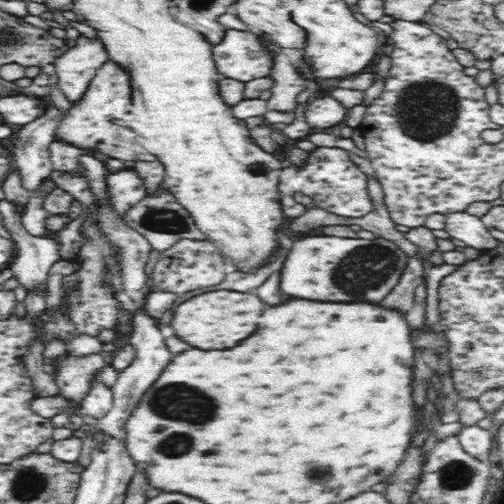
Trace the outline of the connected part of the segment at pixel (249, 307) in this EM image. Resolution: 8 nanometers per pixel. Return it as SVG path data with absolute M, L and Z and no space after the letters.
M232 290L204 292L198 296L192 296L190 300L174 308L172 328L178 338L182 338L194 348L204 348L204 350L232 348L258 328L258 320L266 308L268 306L258 296L252 296L252 294L242 294Z

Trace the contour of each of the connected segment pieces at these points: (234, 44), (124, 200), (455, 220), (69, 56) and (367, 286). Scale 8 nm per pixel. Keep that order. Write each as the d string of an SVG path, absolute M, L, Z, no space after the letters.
M228 29L224 38L212 48L212 59L221 78L250 82L268 76L272 68L270 53L252 31Z
M133 169L110 172L107 187L112 208L122 217L147 194L145 180Z
M453 212L445 215L445 227L450 239L460 240L466 246L472 246L480 251L492 250L499 245L499 240L494 238L488 227L482 222L481 217L464 212Z
M79 35L73 47L56 59L56 85L71 105L84 96L98 68L108 59L108 53L99 38L86 39L82 35Z
M308 236L294 242L282 268L284 294L318 302L372 302L378 304L400 280L408 255L398 245L375 239Z

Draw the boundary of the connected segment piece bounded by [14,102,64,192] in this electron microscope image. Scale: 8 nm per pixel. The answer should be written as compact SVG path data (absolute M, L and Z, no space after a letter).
M52 102L31 123L25 124L14 144L16 168L24 191L34 192L48 179L54 168L50 161L50 144L55 141L57 128L64 118Z

